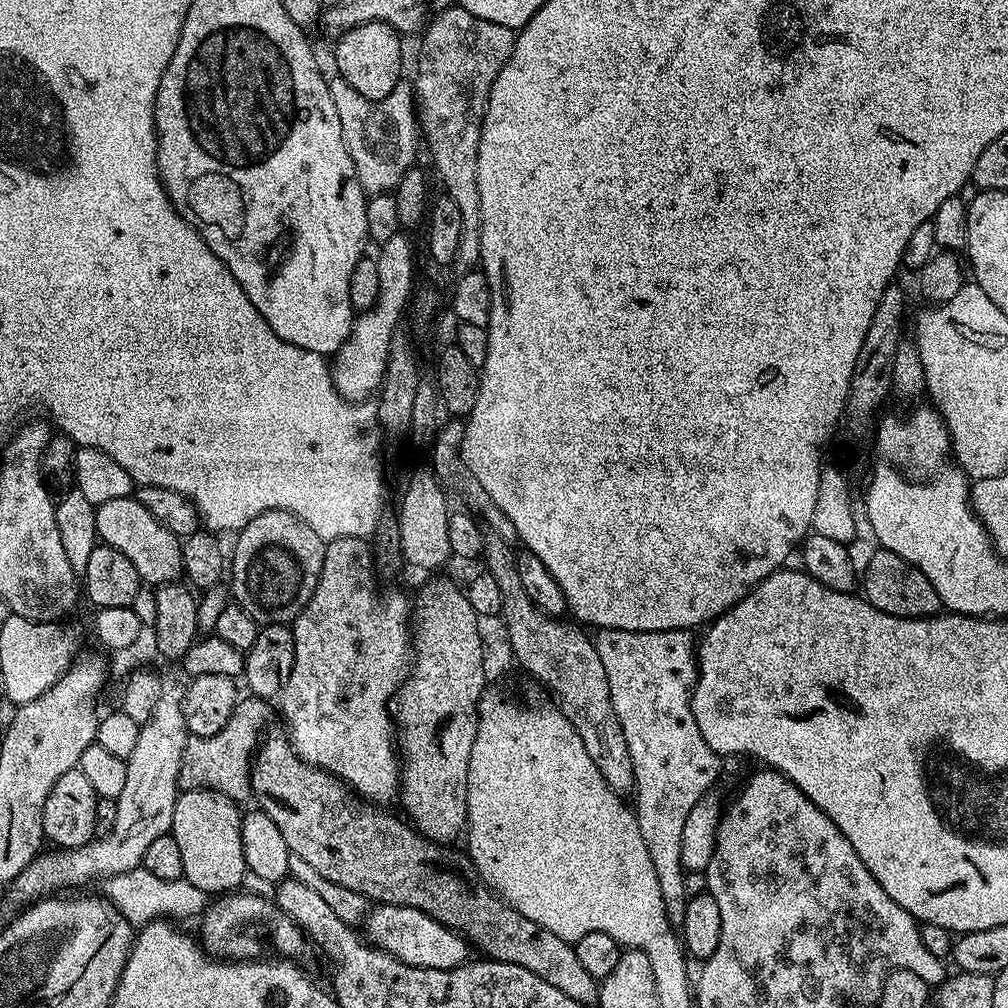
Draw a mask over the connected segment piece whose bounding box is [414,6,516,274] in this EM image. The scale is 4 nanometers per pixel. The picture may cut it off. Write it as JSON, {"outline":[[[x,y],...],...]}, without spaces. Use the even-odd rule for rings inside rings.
{"outline":[[[449,6],[431,17],[430,23],[423,29],[420,40],[421,57],[414,81],[418,128],[422,133],[423,143],[424,140],[428,143],[428,152],[432,155],[436,176],[444,187],[441,188],[443,195],[448,196],[450,202],[458,206],[458,214],[462,214],[462,234],[458,237],[458,254],[454,254],[451,267],[457,268],[457,273],[463,274],[473,271],[480,263],[480,203],[476,167],[484,111],[488,108],[488,95],[494,86],[494,78],[498,78],[502,66],[506,66],[514,50],[516,32],[506,26],[498,26],[498,22],[486,22],[486,18],[478,18],[465,8]]]}

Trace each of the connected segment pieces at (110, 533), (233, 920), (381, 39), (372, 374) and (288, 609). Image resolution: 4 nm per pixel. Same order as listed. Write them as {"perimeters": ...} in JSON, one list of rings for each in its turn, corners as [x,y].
{"perimeters":[[[[135,495],[114,498],[96,505],[96,535],[103,543],[117,548],[138,570],[141,581],[148,586],[170,584],[181,579],[184,563],[180,553],[181,541],[144,506]]],[[[256,896],[220,898],[217,904],[209,903],[199,921],[198,943],[209,957],[235,962],[237,960],[263,960],[273,948],[280,958],[296,958],[306,944],[305,933],[285,912],[280,911],[271,899],[259,900]]],[[[366,22],[362,26],[342,33],[335,41],[336,68],[338,76],[368,99],[386,98],[402,80],[400,67],[402,53],[400,47],[401,33],[382,22]]],[[[400,232],[386,237],[380,253],[374,256],[374,263],[378,266],[378,298],[372,308],[363,309],[353,319],[348,341],[335,353],[330,364],[334,386],[338,394],[342,394],[342,398],[347,400],[359,402],[379,393],[390,354],[390,342],[401,327],[400,315],[403,314],[404,307],[407,304],[409,307],[414,296],[412,279],[416,276],[416,264],[412,261],[412,240],[403,236],[408,234]]],[[[286,510],[258,514],[258,518],[240,529],[235,540],[236,545],[230,548],[231,599],[246,610],[258,626],[291,625],[318,586],[325,540],[318,538],[304,520]]]]}

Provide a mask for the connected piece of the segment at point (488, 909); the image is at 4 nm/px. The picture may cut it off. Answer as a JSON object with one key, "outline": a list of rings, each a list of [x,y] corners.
{"outline":[[[269,727],[261,737],[253,755],[249,780],[251,795],[254,800],[256,798],[259,811],[266,813],[274,826],[278,827],[289,853],[302,858],[311,869],[316,870],[322,878],[326,878],[327,882],[346,887],[355,894],[364,895],[369,902],[375,902],[377,905],[393,904],[422,910],[452,932],[459,932],[473,949],[481,948],[484,951],[481,953],[487,959],[522,966],[530,970],[530,974],[538,974],[542,982],[550,982],[550,986],[558,986],[562,994],[574,998],[574,1002],[582,1006],[597,1003],[598,981],[587,973],[582,962],[578,962],[578,954],[569,941],[550,934],[550,930],[518,914],[518,910],[511,908],[505,900],[501,900],[483,883],[468,884],[464,876],[475,877],[476,867],[467,855],[460,853],[459,856],[456,852],[448,852],[452,850],[447,847],[433,844],[431,840],[421,836],[411,823],[403,819],[400,821],[384,813],[387,811],[379,807],[361,802],[335,776],[321,771],[320,768],[310,767],[293,752],[283,727]]]}

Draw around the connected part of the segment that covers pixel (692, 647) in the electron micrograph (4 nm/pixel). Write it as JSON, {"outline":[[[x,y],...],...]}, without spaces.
{"outline":[[[606,628],[595,635],[598,658],[602,658],[602,667],[606,669],[610,686],[610,702],[614,702],[614,714],[618,714],[618,722],[622,722],[622,734],[626,734],[626,742],[630,746],[630,762],[634,762],[634,811],[638,830],[642,830],[642,842],[646,842],[650,862],[654,862],[654,870],[658,874],[658,886],[662,889],[668,921],[678,926],[682,922],[682,914],[686,914],[688,901],[686,886],[683,885],[682,829],[690,810],[694,810],[703,796],[709,795],[711,788],[708,787],[719,778],[722,764],[720,755],[706,746],[706,738],[702,738],[702,730],[698,730],[692,709],[692,688],[698,675],[698,640],[688,630],[631,632]]]}

